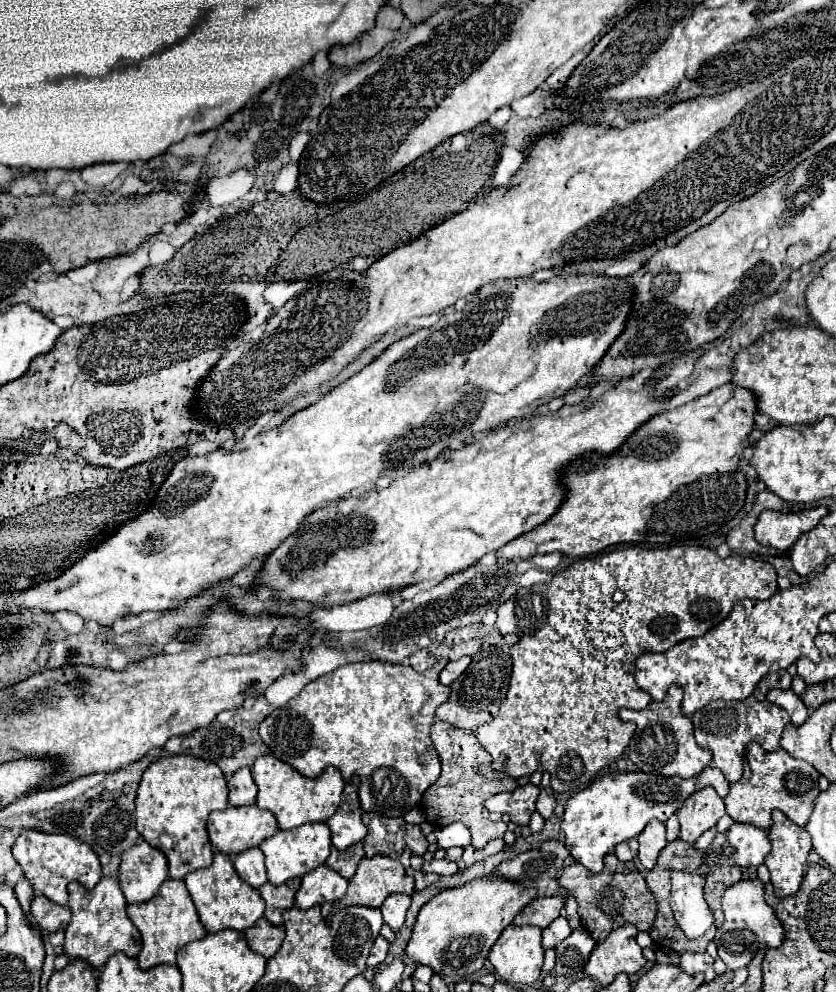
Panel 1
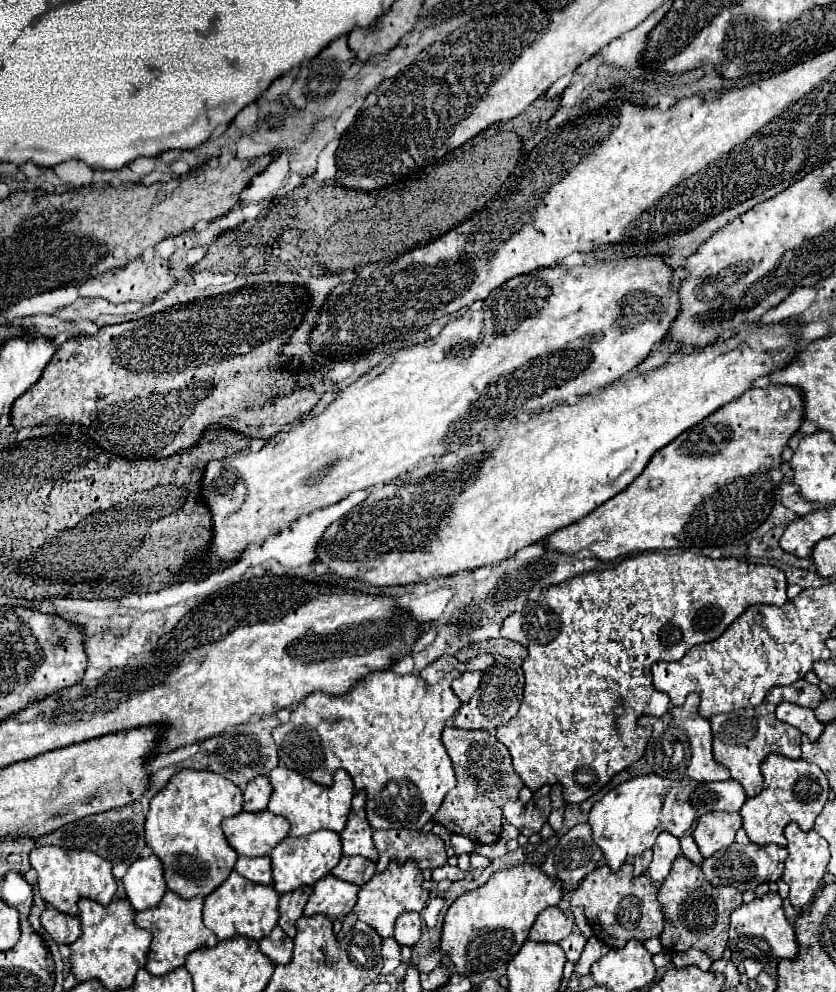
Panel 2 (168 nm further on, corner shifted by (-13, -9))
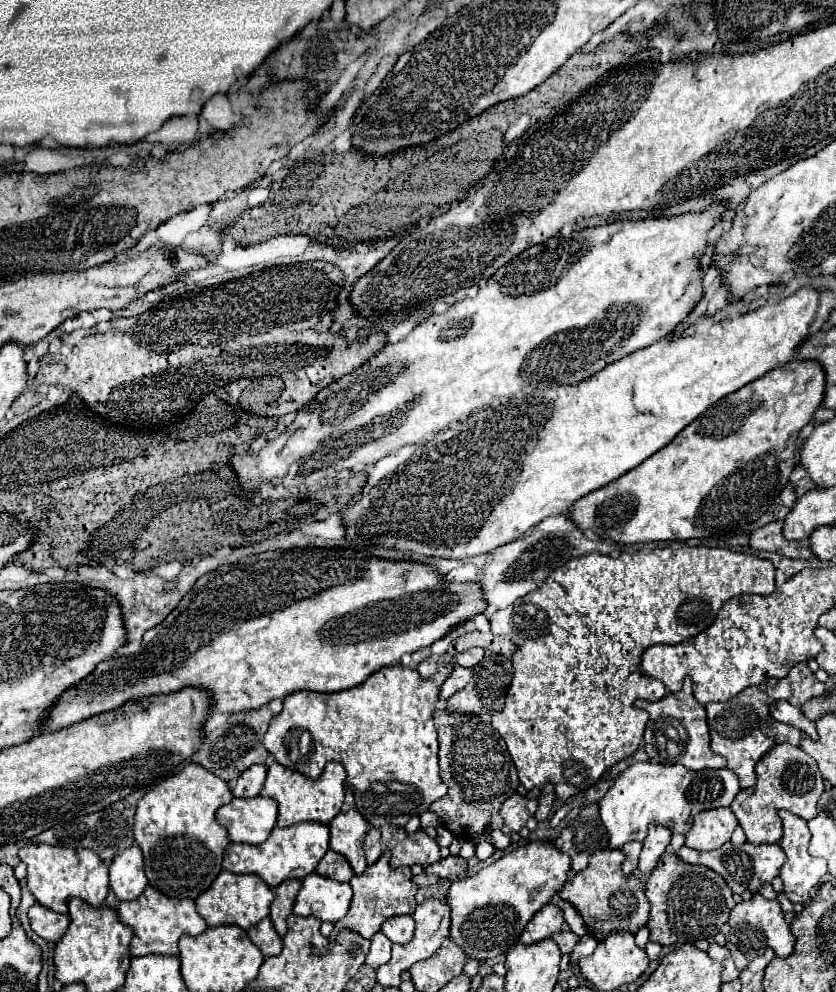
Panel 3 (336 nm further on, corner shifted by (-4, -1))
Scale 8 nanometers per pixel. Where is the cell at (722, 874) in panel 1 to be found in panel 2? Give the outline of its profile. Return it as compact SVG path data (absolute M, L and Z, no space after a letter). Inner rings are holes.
M684 855L676 857L670 875L664 879L658 901L664 909L664 931L660 933L660 943L670 953L688 951L690 947L704 951L712 961L720 959L728 943L730 913L742 903L742 893L734 887L712 887L702 869L688 861Z

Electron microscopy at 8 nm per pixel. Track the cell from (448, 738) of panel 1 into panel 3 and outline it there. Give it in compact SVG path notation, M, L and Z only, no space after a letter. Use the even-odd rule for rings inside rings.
M435 711L435 729L439 733L439 767L441 779L449 787L447 795L435 801L429 811L439 815L441 823L459 839L471 841L473 835L485 833L489 817L499 813L501 801L511 797L519 787L517 769L499 731L487 727L479 715Z

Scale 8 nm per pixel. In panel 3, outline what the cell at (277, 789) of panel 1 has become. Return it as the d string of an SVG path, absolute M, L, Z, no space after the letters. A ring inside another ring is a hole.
M277 761L269 765L269 773L267 773L267 781L261 789L263 797L271 797L279 803L279 817L277 817L277 825L279 827L291 827L295 823L301 821L317 821L317 823L329 823L343 805L343 783L345 783L345 769L331 761L325 771L321 773L321 777L317 779L309 779L297 771L291 771L283 765L279 765Z

